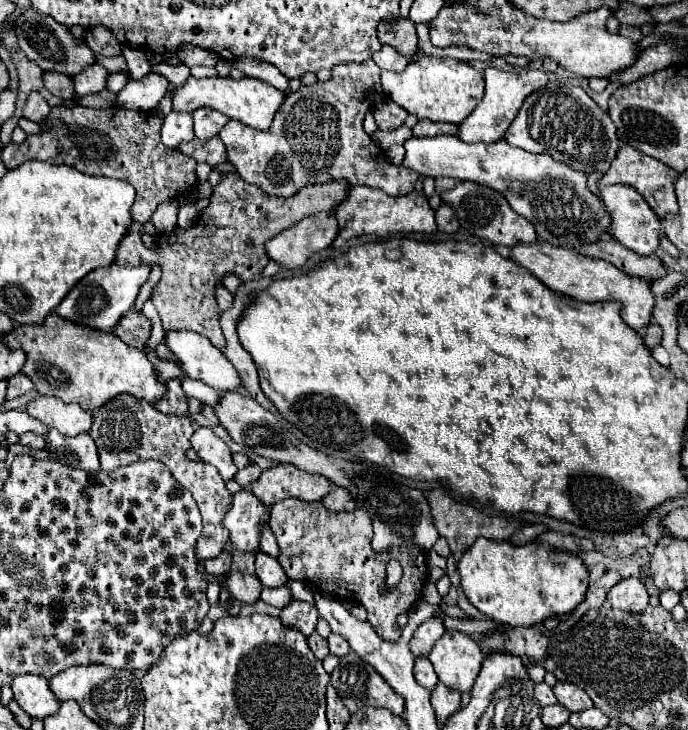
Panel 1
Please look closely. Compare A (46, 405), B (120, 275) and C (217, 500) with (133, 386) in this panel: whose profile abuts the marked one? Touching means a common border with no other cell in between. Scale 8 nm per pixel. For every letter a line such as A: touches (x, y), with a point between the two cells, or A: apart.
A: touches (66, 402)
B: touches (81, 323)
C: touches (122, 393)

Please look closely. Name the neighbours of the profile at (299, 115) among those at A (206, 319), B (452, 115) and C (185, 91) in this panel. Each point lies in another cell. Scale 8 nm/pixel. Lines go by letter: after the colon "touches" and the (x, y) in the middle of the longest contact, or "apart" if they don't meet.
A: touches (296, 191)
B: touches (380, 84)
C: touches (256, 127)

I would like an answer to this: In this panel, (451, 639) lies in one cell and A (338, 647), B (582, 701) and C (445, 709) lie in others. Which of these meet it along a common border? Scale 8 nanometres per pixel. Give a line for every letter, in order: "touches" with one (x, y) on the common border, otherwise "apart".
A: apart
B: apart
C: touches (449, 687)

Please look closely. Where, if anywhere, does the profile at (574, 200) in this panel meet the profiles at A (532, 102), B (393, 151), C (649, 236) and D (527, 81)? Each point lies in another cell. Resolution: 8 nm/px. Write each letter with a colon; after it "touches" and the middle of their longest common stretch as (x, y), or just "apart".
A: touches (545, 153)
B: touches (403, 154)
C: touches (609, 215)
D: touches (477, 141)

